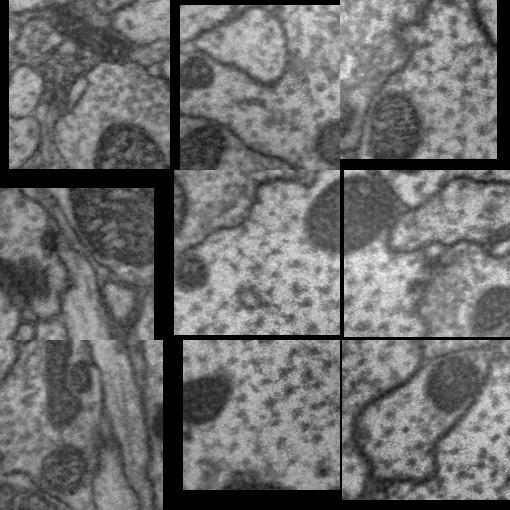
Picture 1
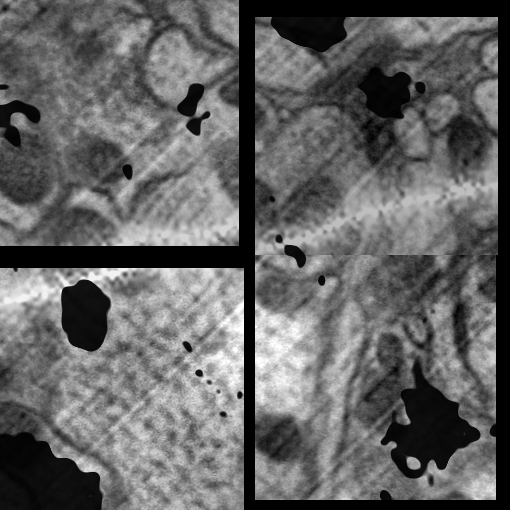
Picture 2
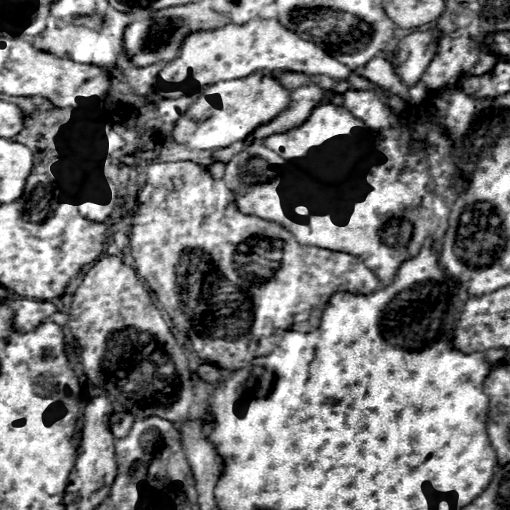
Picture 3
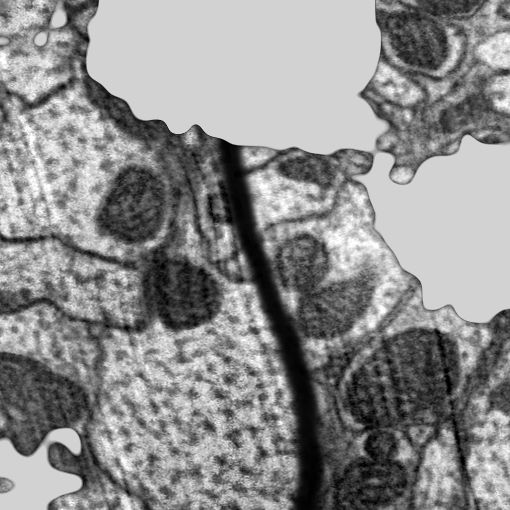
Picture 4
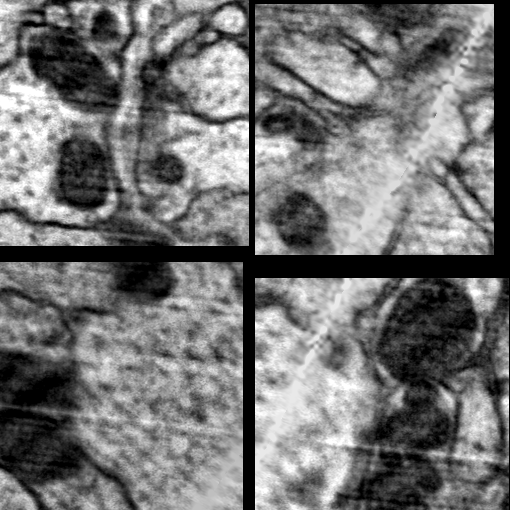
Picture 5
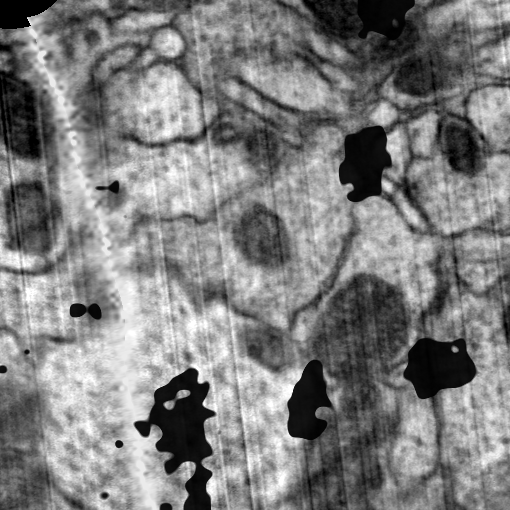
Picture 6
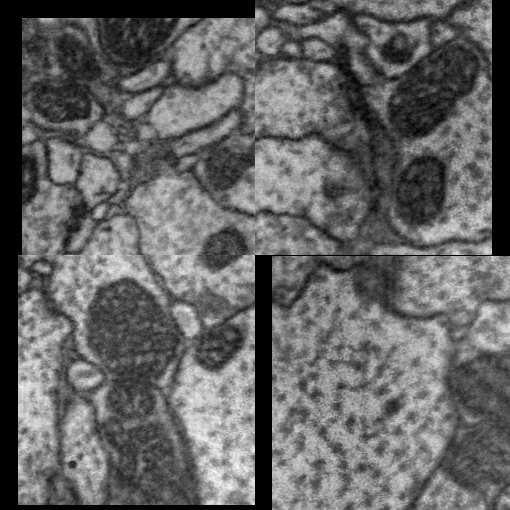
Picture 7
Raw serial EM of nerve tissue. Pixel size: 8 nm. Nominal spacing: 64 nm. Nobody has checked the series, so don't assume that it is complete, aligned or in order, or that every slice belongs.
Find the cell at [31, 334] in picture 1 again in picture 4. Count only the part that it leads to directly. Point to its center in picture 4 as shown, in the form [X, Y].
[420, 434]

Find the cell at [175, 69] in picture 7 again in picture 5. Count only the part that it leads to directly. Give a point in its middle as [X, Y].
[259, 26]

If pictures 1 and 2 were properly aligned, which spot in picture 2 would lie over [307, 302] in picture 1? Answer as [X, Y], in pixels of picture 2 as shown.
[155, 344]

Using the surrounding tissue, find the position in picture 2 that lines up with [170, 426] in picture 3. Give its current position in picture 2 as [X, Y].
[370, 336]

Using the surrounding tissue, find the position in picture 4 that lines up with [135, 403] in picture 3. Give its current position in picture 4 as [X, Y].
[405, 409]

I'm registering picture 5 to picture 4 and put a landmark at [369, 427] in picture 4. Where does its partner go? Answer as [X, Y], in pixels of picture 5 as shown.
[405, 377]

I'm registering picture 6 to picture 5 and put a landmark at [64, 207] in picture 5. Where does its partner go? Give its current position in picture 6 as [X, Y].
[12, 252]

